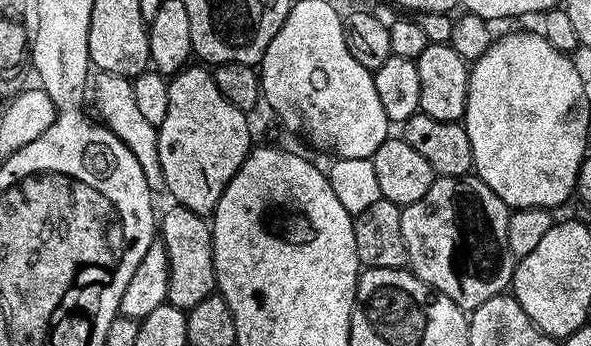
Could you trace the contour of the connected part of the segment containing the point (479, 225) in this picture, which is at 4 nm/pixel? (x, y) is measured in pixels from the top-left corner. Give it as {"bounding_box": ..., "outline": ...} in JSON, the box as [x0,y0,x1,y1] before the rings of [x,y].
{"bounding_box":[400,175,516,313],"outline":[[[477,175],[438,177],[420,197],[420,201],[402,208],[400,230],[404,232],[404,245],[408,245],[409,270],[420,281],[434,290],[444,293],[455,305],[469,313],[484,301],[503,294],[511,286],[516,260],[508,245],[508,221],[512,211]]]}

